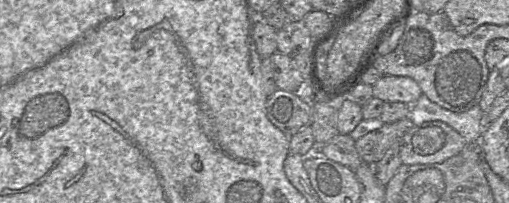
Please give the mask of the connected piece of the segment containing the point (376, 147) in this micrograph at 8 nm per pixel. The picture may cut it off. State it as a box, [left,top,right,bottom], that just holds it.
[355,118,413,164]

